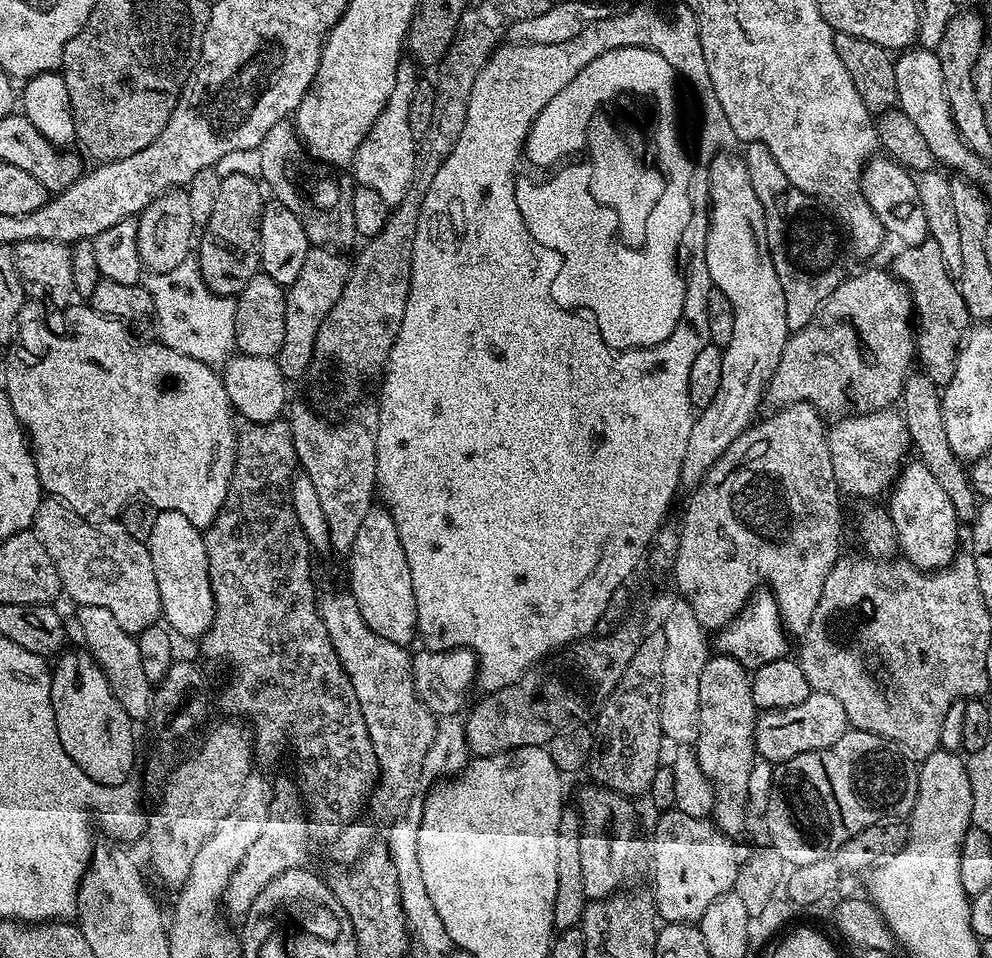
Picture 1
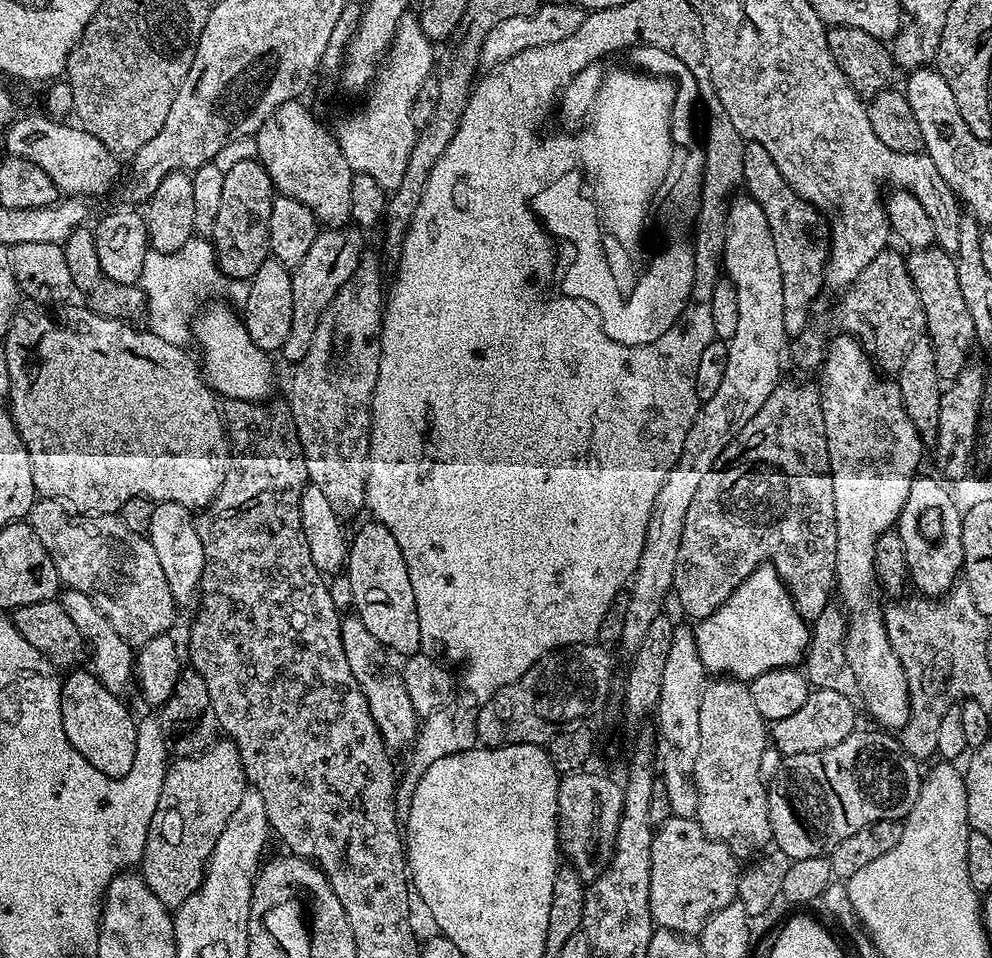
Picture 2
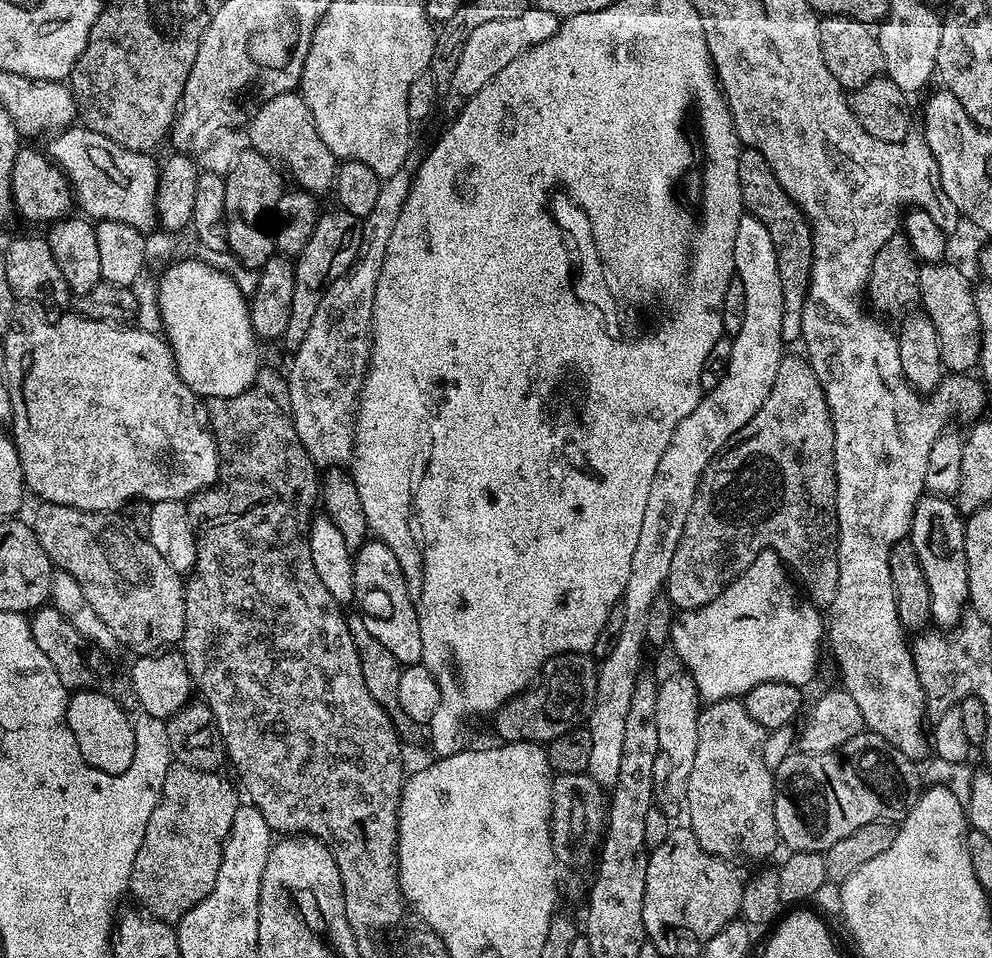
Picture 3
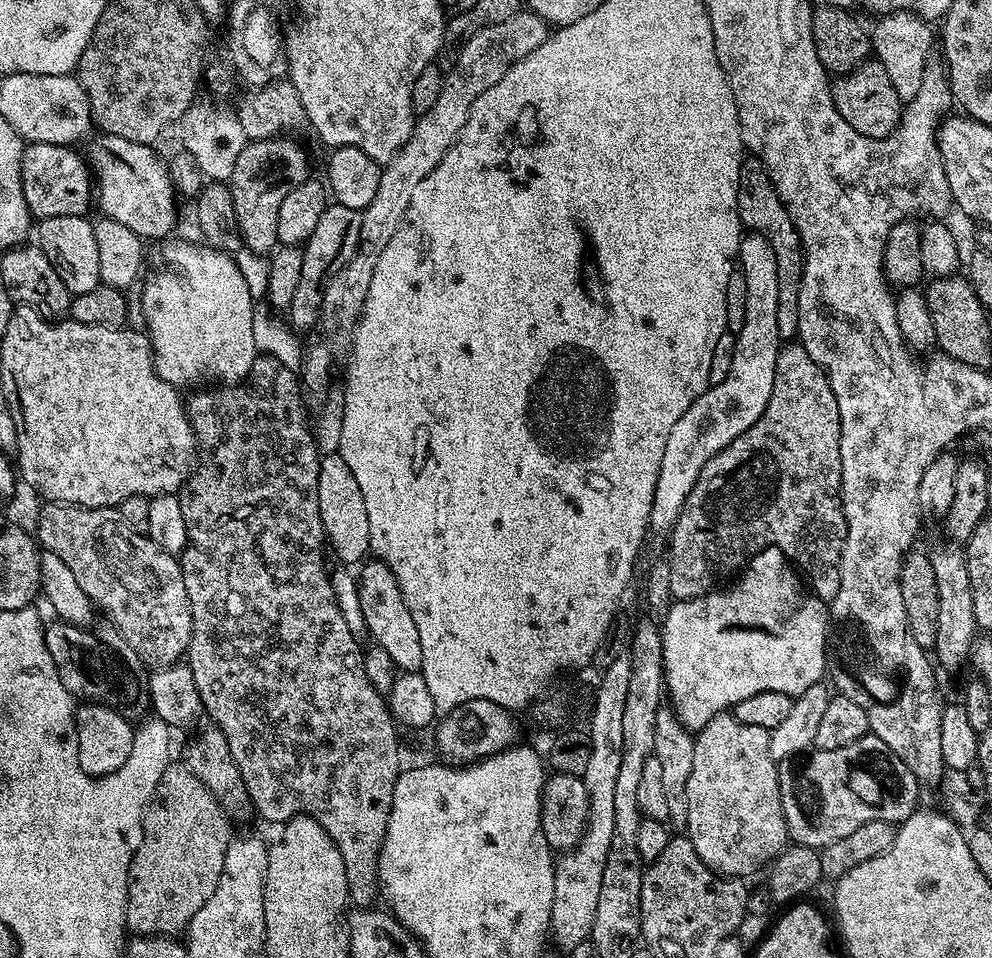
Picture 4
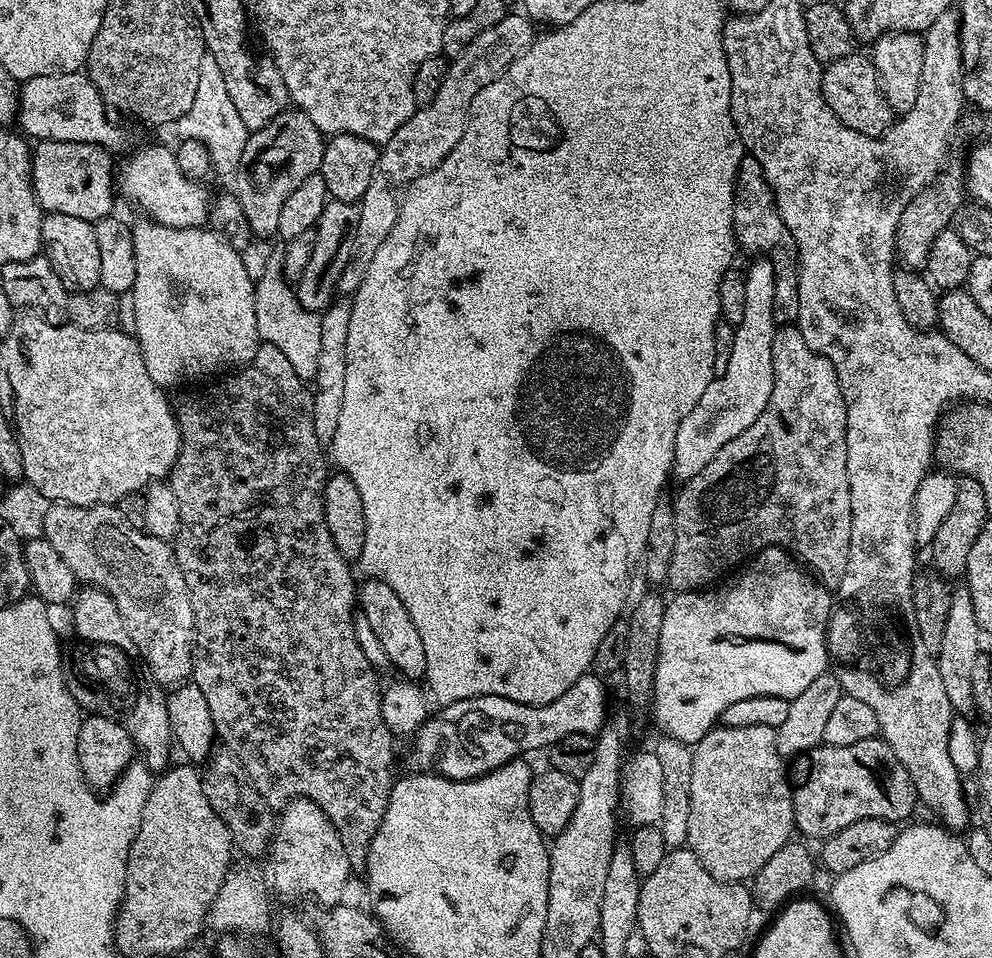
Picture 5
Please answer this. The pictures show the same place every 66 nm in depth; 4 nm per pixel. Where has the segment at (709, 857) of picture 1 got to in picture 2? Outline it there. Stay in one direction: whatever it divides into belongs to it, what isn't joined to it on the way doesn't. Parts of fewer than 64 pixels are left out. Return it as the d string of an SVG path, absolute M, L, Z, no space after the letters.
M669 817L655 829L650 850L650 914L653 925L657 929L679 932L685 938L695 937L715 912L737 899L742 868L736 864L739 864L737 856L722 842L711 840L695 818Z

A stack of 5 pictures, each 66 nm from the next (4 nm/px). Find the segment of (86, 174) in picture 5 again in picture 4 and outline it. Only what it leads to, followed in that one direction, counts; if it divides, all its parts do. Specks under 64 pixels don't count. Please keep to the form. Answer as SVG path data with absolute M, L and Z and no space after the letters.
M25 143L24 153L22 154L22 194L26 198L26 206L31 210L33 217L45 220L46 218L58 218L62 214L70 214L71 216L88 216L90 210L88 207L93 207L94 204L94 173L85 157L76 153L75 147L67 144L30 144Z

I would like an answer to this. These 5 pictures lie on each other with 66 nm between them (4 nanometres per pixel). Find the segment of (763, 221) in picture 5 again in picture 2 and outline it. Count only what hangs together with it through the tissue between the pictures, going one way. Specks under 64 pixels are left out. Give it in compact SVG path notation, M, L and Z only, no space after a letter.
M753 140L745 143L740 155L740 175L747 195L762 206L762 214L766 214L766 222L770 222L770 234L774 238L774 254L778 254L778 270L782 270L782 326L784 335L788 338L800 336L809 327L808 315L812 312L812 303L820 296L820 291L825 291L824 271L828 265L828 250L830 247L830 225L824 219L824 215L810 202L806 202L795 190L782 178L782 170L774 166L774 158L770 158L766 146L762 146Z

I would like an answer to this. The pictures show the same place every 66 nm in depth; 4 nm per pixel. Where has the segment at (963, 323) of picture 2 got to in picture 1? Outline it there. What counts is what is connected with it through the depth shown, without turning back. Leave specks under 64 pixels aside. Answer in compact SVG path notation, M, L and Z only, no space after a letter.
M929 238L918 246L904 246L899 250L901 252L890 268L912 296L918 364L924 367L921 368L923 375L930 377L937 386L943 386L954 374L956 356L970 328L966 302L962 302L959 283L949 272L948 264L942 258L942 246L936 240Z

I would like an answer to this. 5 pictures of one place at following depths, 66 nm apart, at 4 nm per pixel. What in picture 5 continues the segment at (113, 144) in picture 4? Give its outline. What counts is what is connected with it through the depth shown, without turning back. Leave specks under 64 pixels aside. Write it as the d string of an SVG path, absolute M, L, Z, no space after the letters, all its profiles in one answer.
M164 144L140 148L118 168L118 192L136 208L145 208L147 215L160 224L175 228L198 228L207 225L213 197L208 196L206 183L191 180L176 161L176 153Z

